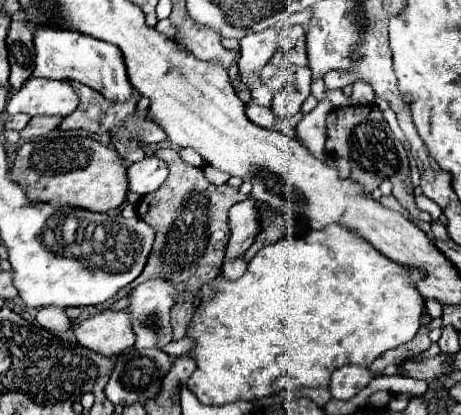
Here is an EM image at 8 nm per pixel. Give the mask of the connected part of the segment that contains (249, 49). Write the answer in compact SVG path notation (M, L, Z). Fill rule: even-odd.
M265 29L257 35L247 35L241 39L239 73L243 83L248 85L252 98L263 107L271 106L273 94L262 83L259 72L273 57L277 49L277 39L279 39L277 29Z

